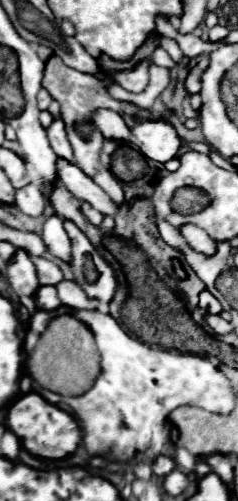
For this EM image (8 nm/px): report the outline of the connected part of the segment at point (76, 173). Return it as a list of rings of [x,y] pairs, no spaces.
[[[57,160],[57,176],[67,186],[67,190],[79,198],[89,202],[93,208],[97,208],[101,214],[115,214],[119,206],[75,164],[69,164],[67,160]]]

